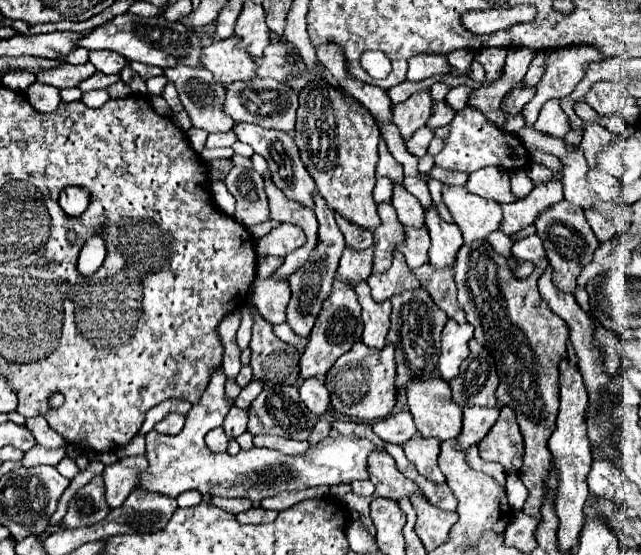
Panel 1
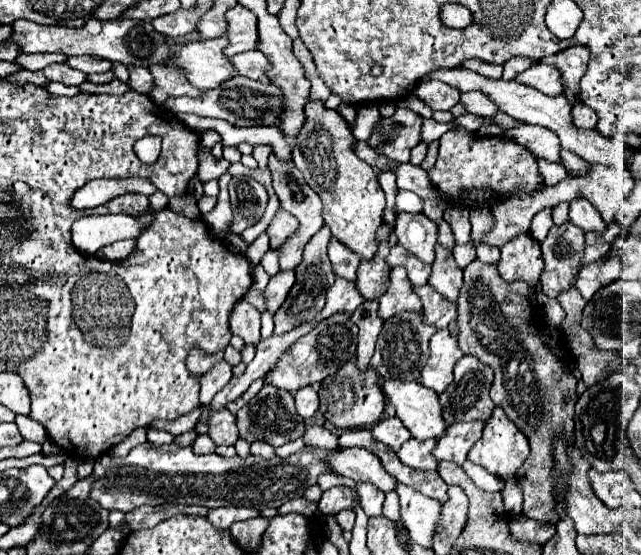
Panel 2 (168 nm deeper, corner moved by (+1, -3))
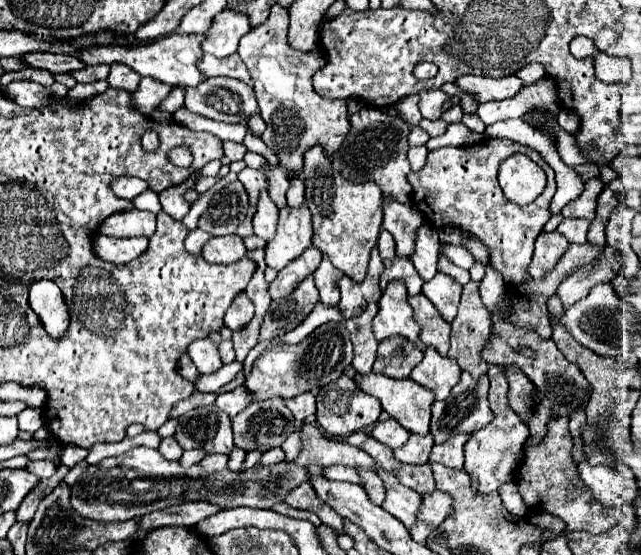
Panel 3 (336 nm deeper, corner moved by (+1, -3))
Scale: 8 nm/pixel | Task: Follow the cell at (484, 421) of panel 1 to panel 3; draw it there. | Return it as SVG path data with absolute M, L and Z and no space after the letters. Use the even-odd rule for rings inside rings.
M453 435L441 445L433 445L429 463L441 463L451 469L463 469L463 445L467 443L469 435Z

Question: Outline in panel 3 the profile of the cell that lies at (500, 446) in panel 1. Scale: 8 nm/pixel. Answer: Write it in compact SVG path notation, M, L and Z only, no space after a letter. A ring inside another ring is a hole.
M491 365L487 377L489 377L489 383L491 383L489 405L491 405L491 411L495 413L495 419L487 427L473 433L469 437L469 441L465 443L465 471L467 471L467 475L477 479L477 483L479 483L477 491L481 495L497 491L503 483L515 479L517 461L519 461L523 445L529 437L527 425L523 421L519 421L519 415L507 403L509 383L507 383L507 377L505 377L505 369L499 367L499 365Z

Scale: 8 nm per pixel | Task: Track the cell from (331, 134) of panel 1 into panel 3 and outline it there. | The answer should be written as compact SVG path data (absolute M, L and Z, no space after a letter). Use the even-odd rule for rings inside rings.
M313 147L305 153L303 167L305 183L305 203L313 217L313 237L311 245L331 259L331 263L343 271L349 279L361 283L367 273L369 253L377 245L383 209L381 209L381 191L375 183L351 183L343 179L331 167L331 159L323 153L321 147Z

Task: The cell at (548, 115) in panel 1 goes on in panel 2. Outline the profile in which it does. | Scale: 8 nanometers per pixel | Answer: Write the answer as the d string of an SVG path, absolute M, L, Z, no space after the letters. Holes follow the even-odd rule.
M519 125L515 129L509 129L505 133L509 139L517 141L525 149L529 149L535 157L543 157L547 161L559 163L559 137L553 131L547 131L545 127L535 125Z

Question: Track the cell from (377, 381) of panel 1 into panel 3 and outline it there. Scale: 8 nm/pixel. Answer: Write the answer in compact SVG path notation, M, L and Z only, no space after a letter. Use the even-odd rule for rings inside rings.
M341 375L335 383L329 383L327 387L319 389L319 393L317 393L317 423L327 435L347 437L347 435L351 435L363 427L377 423L379 413L381 413L379 401L375 397L359 391L355 387L353 379L345 377L345 375Z

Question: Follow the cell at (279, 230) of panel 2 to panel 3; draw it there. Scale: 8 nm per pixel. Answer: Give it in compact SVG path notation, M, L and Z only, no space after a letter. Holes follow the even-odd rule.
M261 191L259 193L259 201L257 201L257 211L253 215L253 233L259 235L261 239L269 241L275 235L277 217L279 217L277 207L269 199L267 191Z

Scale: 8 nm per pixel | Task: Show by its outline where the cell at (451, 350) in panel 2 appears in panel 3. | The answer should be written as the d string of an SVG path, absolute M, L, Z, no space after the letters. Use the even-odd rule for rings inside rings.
M431 347L425 351L423 361L411 371L411 379L431 389L437 401L449 395L449 391L459 383L459 375L461 375L461 369L459 365L455 365L455 359L441 357Z

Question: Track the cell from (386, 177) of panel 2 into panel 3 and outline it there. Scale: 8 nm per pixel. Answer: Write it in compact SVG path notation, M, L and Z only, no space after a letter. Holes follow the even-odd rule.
M387 201L385 203L385 217L383 217L383 229L387 229L395 239L397 257L411 257L415 249L415 235L417 229L425 223L425 215L411 203L397 203Z

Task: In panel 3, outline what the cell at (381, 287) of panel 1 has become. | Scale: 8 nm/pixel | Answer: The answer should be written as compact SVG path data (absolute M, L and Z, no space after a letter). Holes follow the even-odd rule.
M391 281L379 301L379 313L373 319L375 339L383 341L391 335L399 335L411 341L419 351L427 347L419 341L419 325L413 319L413 311L407 303L407 287L403 281Z

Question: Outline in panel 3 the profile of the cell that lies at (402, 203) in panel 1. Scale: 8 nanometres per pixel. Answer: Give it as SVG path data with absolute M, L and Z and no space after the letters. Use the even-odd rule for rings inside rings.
M425 223L415 239L415 253L411 257L417 273L423 281L429 281L437 273L437 259L439 259L439 233L431 223Z

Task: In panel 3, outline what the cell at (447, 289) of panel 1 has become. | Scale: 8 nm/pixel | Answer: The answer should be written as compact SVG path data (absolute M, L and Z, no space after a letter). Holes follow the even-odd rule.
M423 295L409 297L409 305L413 307L413 317L421 325L421 341L429 347L435 347L439 355L447 355L449 351L449 333L451 325L445 323L445 319L435 311L433 303Z

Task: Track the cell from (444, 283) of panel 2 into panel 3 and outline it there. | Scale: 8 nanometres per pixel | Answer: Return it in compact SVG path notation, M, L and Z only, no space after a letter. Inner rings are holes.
M437 273L431 281L423 285L423 295L437 307L441 317L451 323L457 315L459 307L459 297L461 297L461 285L453 281L449 275Z

